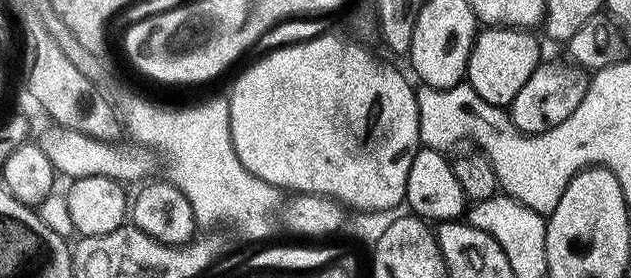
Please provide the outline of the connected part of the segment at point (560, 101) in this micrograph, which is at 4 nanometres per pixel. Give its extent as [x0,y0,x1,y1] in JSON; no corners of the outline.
[510,61,589,133]

